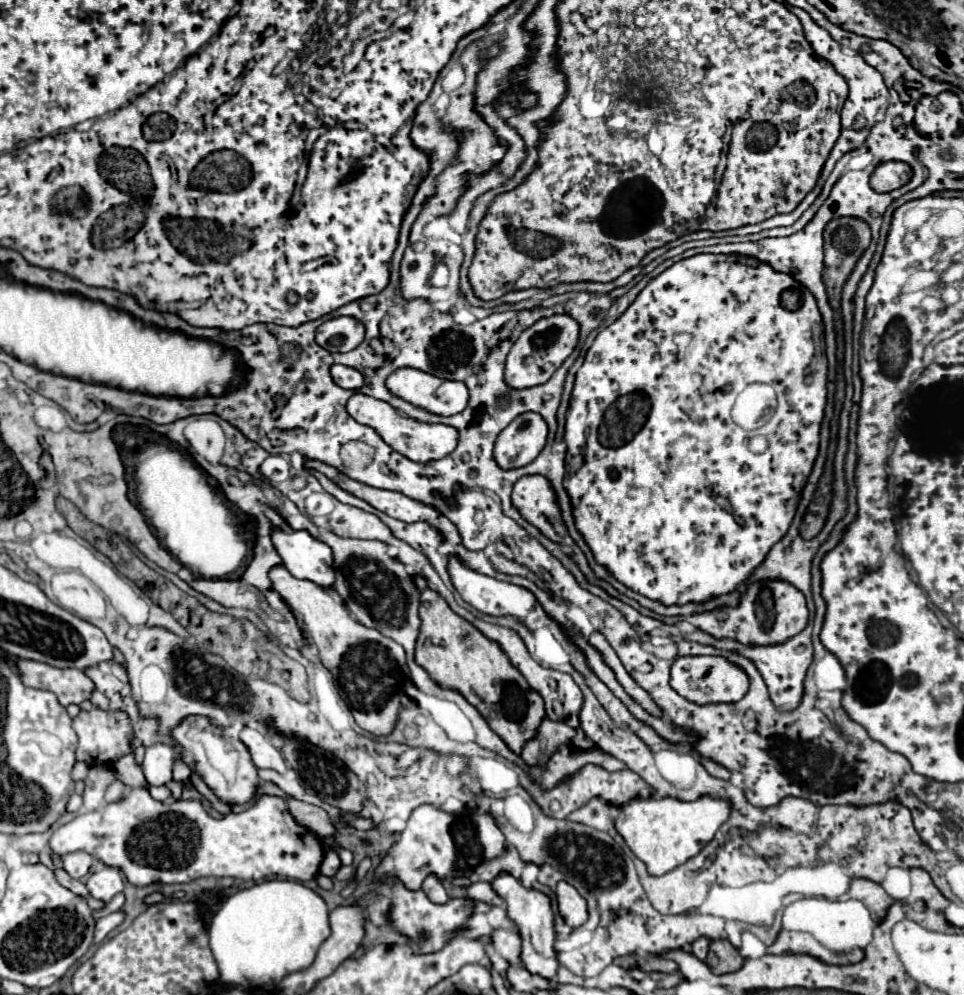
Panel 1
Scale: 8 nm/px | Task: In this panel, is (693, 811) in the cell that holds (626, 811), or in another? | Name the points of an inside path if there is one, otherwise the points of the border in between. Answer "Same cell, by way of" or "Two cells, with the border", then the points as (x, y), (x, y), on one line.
Same cell, by way of (647, 806)

